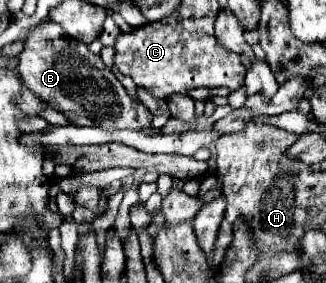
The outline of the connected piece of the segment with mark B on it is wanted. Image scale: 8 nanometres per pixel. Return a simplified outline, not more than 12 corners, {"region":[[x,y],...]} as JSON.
{"region":[[50,19],[18,71],[70,125],[146,131],[152,113]]}

